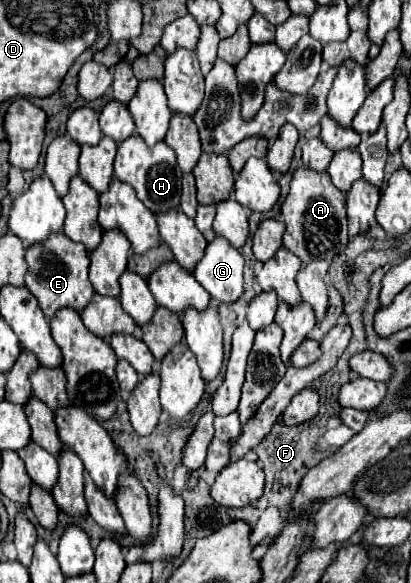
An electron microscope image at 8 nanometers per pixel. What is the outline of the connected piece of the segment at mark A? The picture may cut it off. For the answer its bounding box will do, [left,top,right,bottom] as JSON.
[282,168,348,262]

